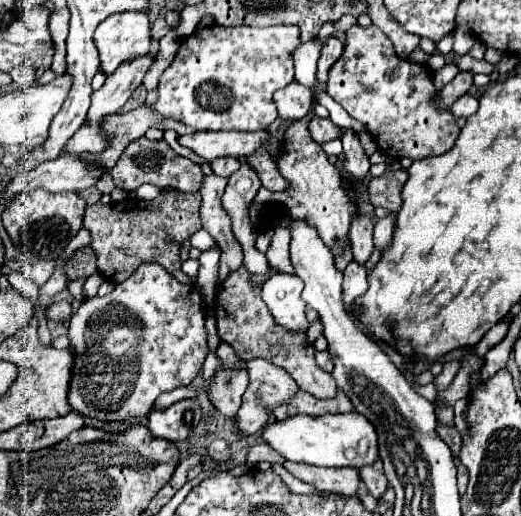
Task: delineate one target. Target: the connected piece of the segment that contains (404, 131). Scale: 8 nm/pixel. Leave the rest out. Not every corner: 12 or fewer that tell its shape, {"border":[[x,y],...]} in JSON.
{"border":[[347,31],[327,93],[391,159],[449,151],[429,67]]}

